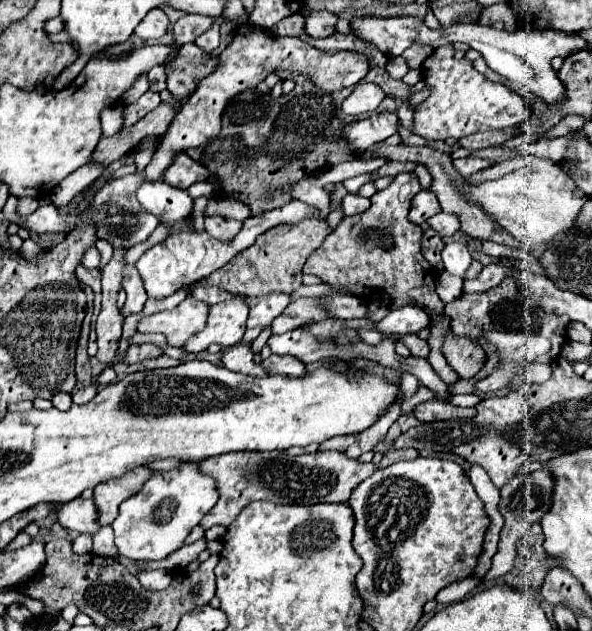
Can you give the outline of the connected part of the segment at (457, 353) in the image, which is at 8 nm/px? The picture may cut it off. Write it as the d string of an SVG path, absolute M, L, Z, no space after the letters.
M452 331L446 333L446 341L444 341L441 351L459 377L464 379L473 378L483 367L482 359L486 357L484 349L476 340L470 339L470 337L456 337Z

